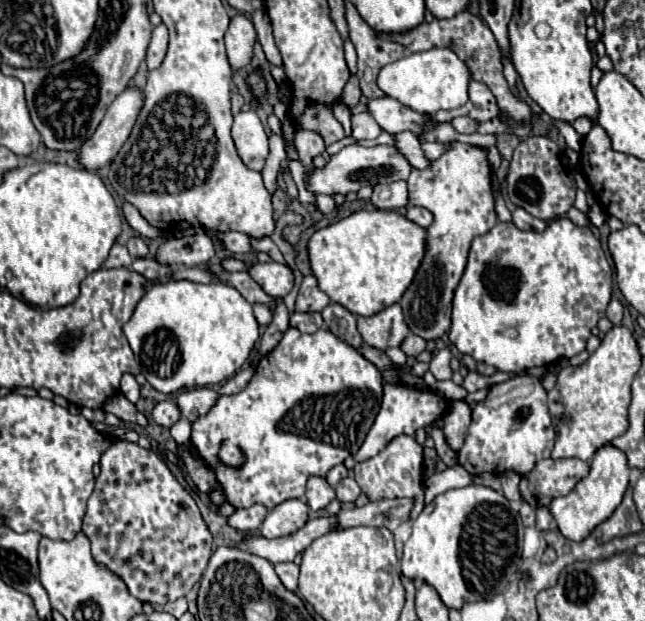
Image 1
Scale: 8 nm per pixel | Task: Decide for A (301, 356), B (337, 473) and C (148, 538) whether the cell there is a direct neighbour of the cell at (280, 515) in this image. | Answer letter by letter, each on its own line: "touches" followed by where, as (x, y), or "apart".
A: touches (284, 501)
B: apart
C: apart

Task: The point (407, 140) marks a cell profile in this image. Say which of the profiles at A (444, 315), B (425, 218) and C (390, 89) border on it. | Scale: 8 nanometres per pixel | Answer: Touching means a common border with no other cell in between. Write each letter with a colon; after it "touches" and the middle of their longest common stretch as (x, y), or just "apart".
A: touches (424, 168)
B: apart
C: apart

